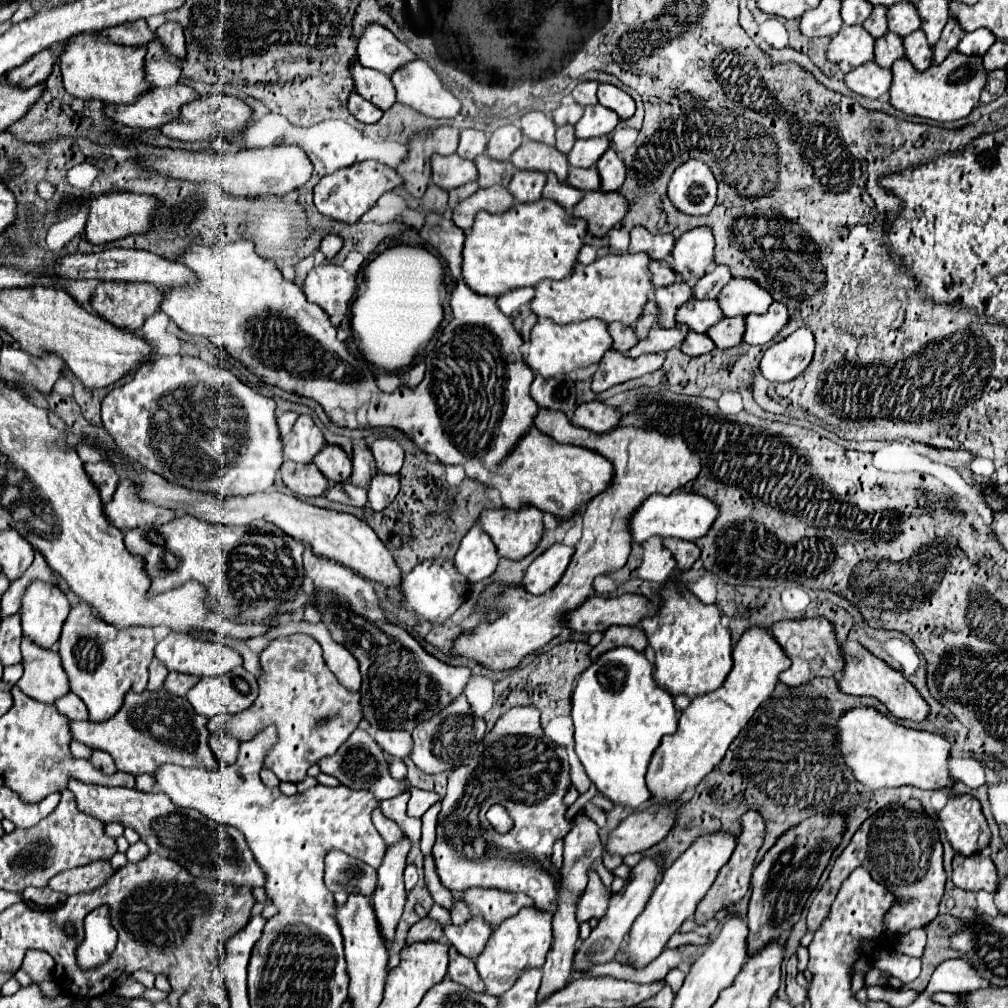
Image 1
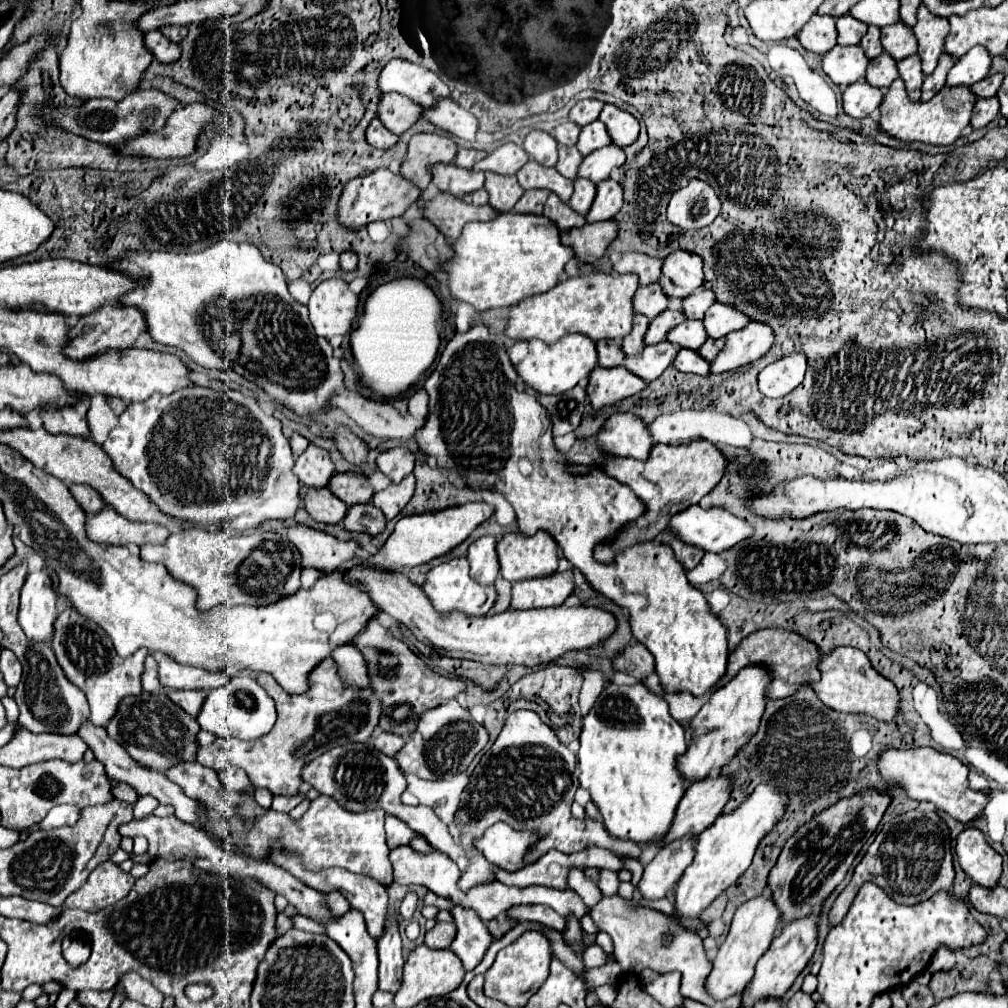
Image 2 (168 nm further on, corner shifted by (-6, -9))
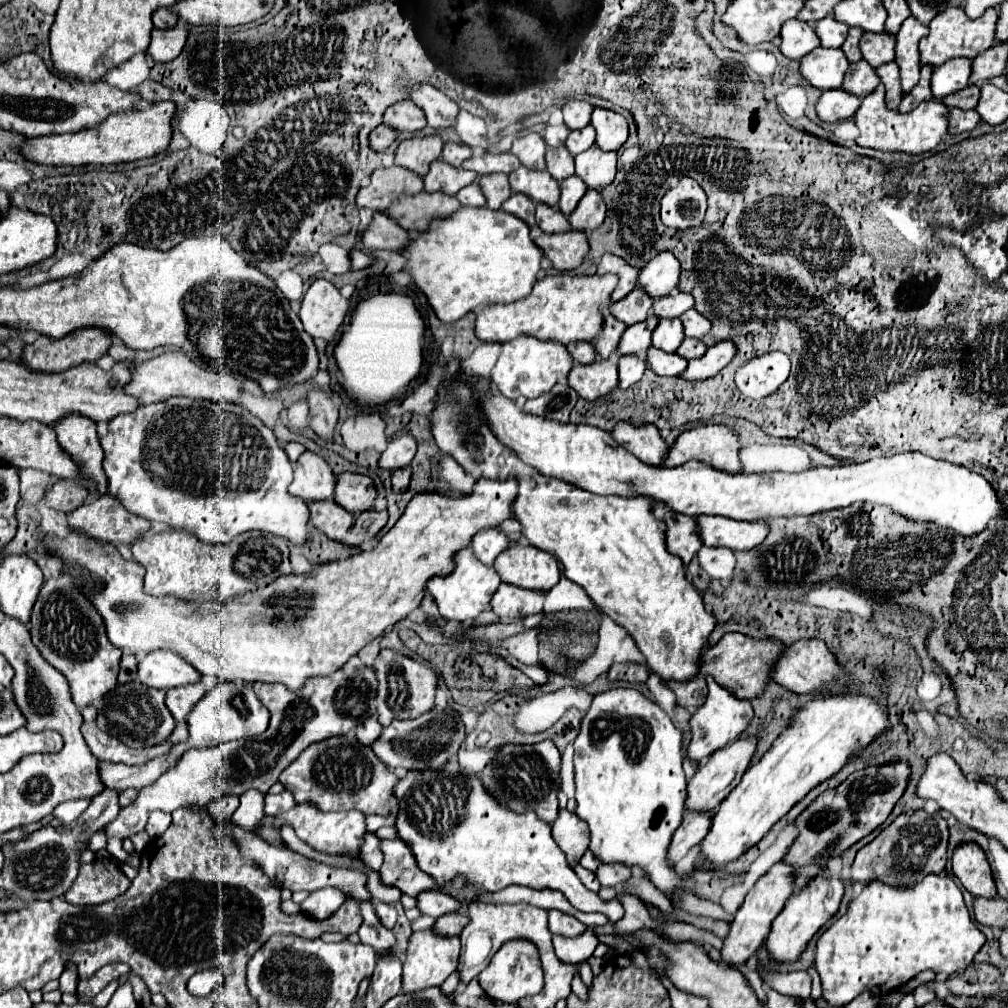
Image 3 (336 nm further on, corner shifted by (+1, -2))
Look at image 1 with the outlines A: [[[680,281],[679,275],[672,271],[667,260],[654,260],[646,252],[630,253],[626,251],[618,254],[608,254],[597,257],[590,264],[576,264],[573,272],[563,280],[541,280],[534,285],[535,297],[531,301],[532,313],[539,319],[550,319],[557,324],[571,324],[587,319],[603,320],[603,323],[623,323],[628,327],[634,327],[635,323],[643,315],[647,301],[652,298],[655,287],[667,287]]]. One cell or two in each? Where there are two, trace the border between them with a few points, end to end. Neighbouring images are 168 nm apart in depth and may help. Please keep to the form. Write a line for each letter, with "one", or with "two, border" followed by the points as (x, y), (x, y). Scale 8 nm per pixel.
A: two, border (652, 259), (648, 263), (648, 269), (651, 274), (651, 282), (655, 286)

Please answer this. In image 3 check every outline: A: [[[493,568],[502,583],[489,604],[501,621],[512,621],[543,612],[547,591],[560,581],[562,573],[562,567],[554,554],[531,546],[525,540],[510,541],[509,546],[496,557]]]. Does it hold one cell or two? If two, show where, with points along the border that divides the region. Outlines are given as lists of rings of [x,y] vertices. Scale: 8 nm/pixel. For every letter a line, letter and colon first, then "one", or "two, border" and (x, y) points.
A: two, border (502, 582), (505, 581), (525, 588), (546, 591)

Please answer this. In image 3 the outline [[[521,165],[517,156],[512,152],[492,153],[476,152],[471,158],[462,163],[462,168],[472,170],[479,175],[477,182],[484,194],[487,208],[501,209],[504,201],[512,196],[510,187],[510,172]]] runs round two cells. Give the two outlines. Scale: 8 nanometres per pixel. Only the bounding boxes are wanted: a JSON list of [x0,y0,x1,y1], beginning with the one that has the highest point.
[[462,152,521,175],[477,173,512,210]]

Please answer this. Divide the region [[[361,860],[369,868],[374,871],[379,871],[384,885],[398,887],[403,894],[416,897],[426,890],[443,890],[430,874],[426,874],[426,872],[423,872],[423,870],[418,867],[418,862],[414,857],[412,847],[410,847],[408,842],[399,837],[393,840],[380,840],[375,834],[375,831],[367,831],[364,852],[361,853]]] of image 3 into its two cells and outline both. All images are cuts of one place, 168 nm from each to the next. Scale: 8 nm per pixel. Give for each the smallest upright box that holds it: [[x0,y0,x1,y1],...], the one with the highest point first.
[[361,831,383,871],[379,837,443,897]]

